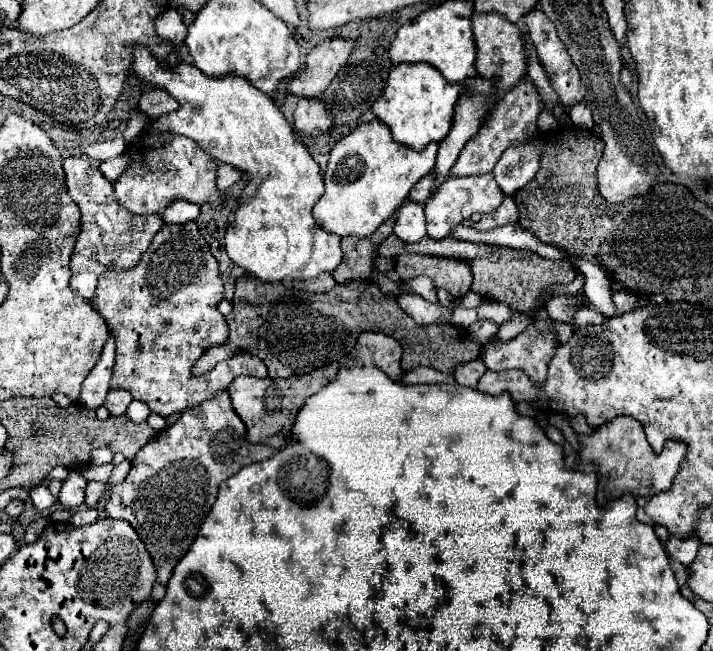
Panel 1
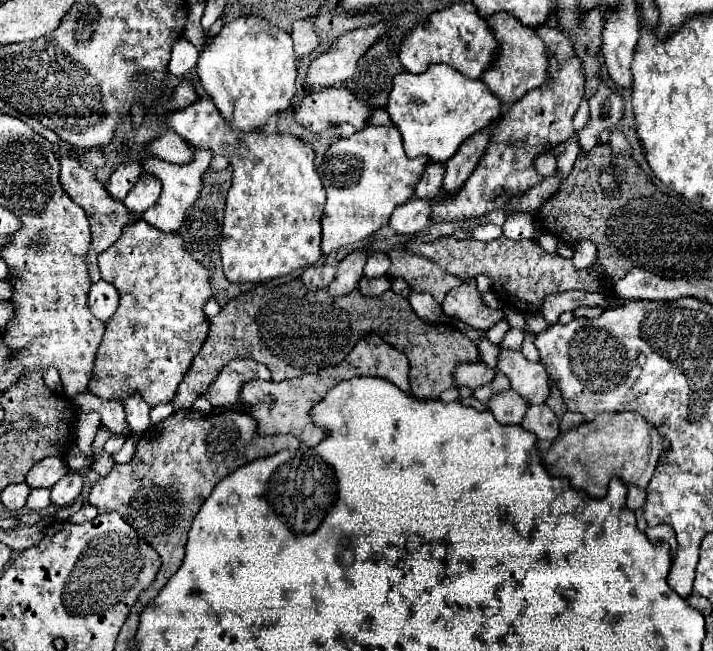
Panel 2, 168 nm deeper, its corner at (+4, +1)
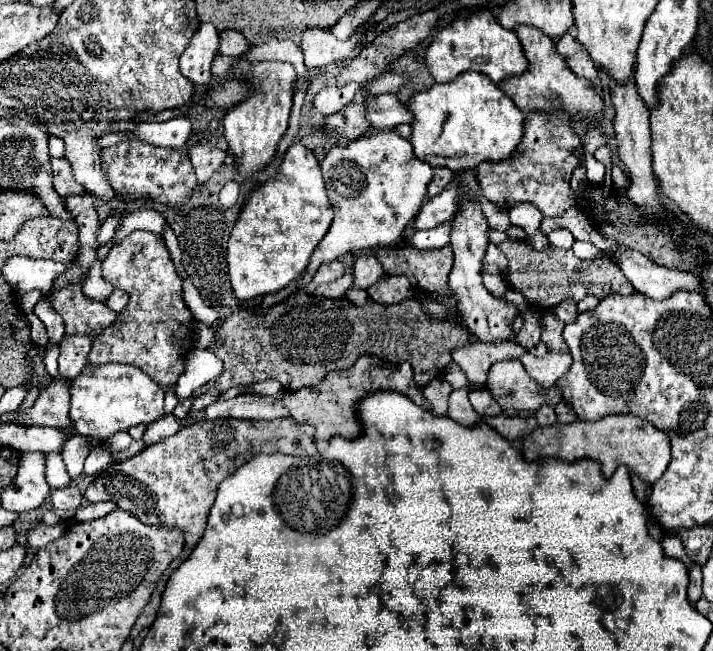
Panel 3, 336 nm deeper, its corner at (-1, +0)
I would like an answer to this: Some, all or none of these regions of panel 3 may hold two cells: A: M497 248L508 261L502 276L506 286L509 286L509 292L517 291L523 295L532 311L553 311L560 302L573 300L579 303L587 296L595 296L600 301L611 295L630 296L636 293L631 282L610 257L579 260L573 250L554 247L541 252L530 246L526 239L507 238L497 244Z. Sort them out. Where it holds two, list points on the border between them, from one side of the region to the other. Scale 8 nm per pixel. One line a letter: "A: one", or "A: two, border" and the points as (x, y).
A: one

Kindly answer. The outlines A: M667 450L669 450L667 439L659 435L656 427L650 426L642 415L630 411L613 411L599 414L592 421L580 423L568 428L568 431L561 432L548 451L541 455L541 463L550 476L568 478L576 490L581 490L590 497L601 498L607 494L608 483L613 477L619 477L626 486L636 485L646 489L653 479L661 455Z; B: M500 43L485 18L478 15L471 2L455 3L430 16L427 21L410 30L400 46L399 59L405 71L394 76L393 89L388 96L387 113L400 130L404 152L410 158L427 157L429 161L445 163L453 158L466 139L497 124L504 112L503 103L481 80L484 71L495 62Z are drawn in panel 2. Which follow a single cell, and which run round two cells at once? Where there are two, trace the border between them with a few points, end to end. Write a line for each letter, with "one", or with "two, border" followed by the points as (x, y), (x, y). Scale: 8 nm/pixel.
A: one
B: two, border (405, 71), (418, 74), (434, 63), (444, 63), (449, 64), (467, 77), (480, 79)

